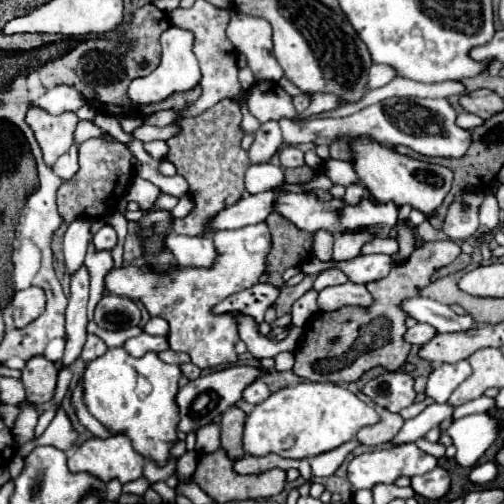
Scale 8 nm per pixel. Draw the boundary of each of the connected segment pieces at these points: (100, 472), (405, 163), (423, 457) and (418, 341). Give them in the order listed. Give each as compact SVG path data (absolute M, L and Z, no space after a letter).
M113 435L107 439L91 437L69 459L73 473L85 471L103 481L119 479L121 483L135 481L143 475L145 459L133 451L131 441L125 435Z
M349 139L349 147L351 151L355 151L353 159L355 173L359 175L361 183L371 191L371 195L381 203L387 201L393 201L397 205L409 203L411 207L421 209L429 217L441 205L441 201L451 189L453 175L447 167L435 167L415 161L407 155L399 155L393 147L383 147L373 139Z
M405 443L405 445L391 447L391 449L379 449L379 451L371 451L371 453L353 457L347 467L347 475L349 475L353 489L357 491L357 489L371 489L377 483L393 483L401 475L407 475L407 477L423 475L435 467L437 467L437 459L433 455L423 453L415 443Z
M417 323L417 325L413 325L411 329L407 329L405 340L411 345L422 346L433 339L435 335L437 335L437 331L435 331L431 325L427 325L427 323Z

